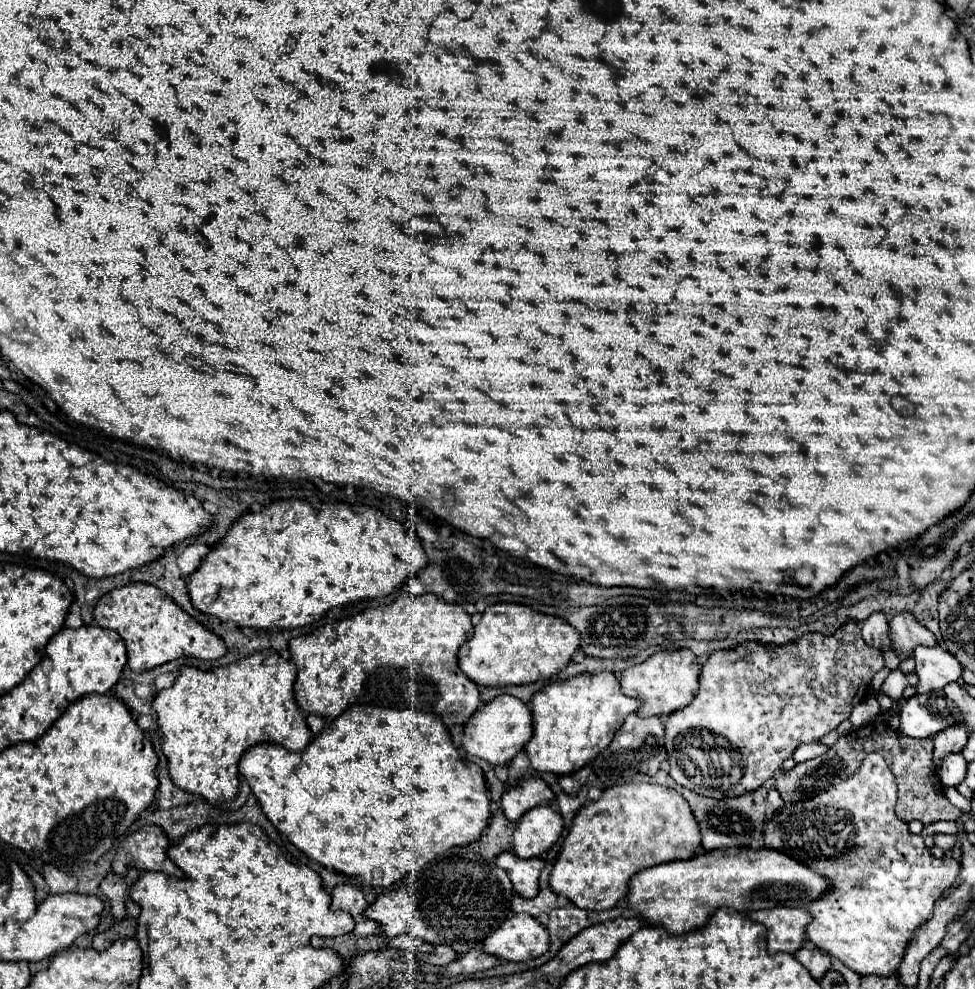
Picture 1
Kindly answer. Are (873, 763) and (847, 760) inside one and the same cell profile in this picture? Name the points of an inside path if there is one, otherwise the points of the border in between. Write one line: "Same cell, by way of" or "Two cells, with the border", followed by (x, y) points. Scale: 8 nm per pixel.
Two cells, with the border (844, 780), (858, 770), (863, 759), (869, 753), (874, 752), (880, 753), (886, 759), (891, 773)

